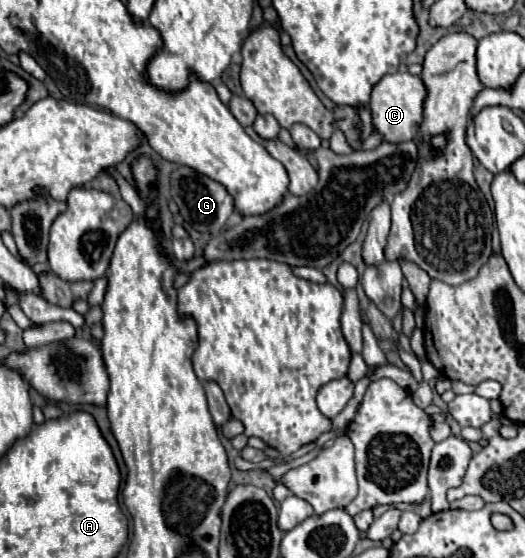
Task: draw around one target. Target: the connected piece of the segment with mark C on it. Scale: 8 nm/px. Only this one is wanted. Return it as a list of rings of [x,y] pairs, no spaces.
[[[397,71],[393,75],[381,77],[381,83],[373,87],[373,95],[369,99],[373,131],[379,133],[387,143],[405,143],[413,139],[419,131],[425,95],[427,95],[425,85],[417,75],[411,75],[407,71]]]

